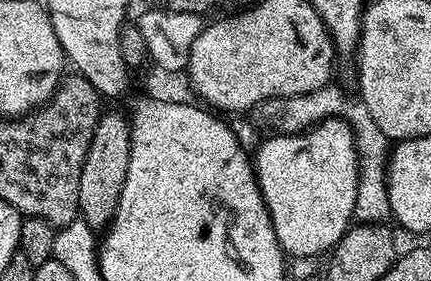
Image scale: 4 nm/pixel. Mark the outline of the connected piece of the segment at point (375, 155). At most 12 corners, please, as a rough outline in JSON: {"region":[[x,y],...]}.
{"region":[[332,83],[250,110],[271,131],[346,119],[361,168],[354,220],[383,223],[389,138]]}

